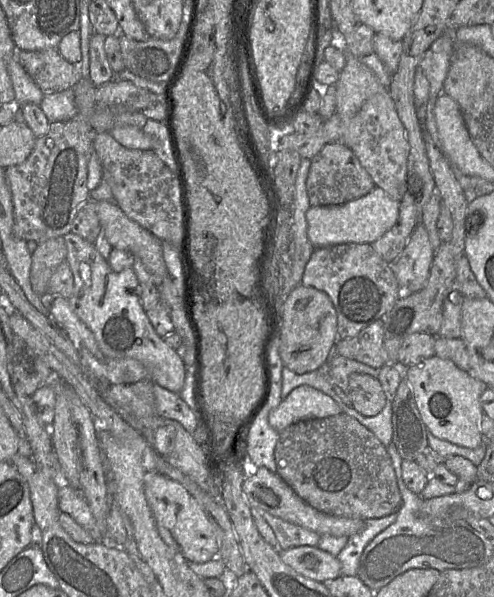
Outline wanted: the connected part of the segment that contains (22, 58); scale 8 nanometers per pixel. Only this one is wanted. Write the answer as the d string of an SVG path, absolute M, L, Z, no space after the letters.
M57 49L19 51L17 58L43 94L73 88L81 79L78 62L66 61Z

